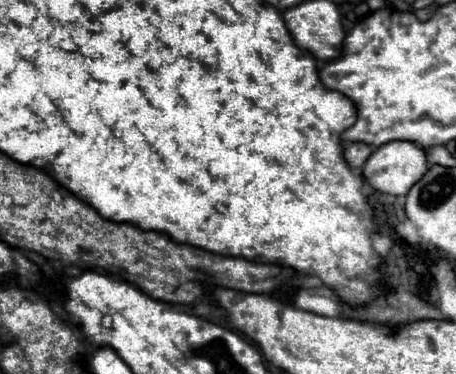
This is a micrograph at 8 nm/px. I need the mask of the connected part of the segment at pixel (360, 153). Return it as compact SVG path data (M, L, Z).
M347 144L343 150L343 158L353 170L361 170L369 154L371 154L371 146L367 144Z

